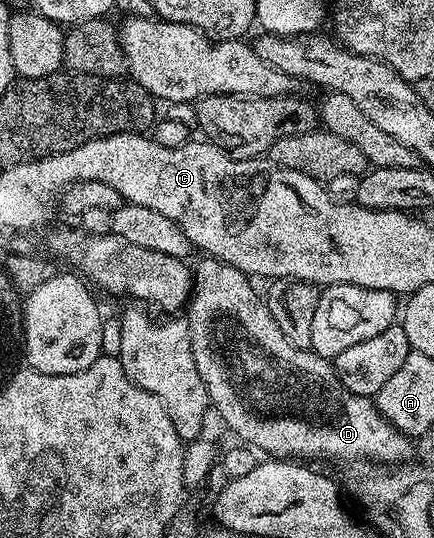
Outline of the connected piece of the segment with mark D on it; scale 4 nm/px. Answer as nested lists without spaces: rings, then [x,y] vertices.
[[[203,258],[199,265],[193,268],[193,299],[185,312],[185,319],[191,331],[191,349],[193,350],[193,362],[197,362],[197,374],[201,374],[201,382],[205,382],[205,390],[211,399],[210,407],[219,411],[219,416],[240,436],[244,445],[258,450],[271,458],[294,458],[299,462],[315,462],[324,456],[327,460],[355,460],[351,462],[370,462],[380,466],[398,466],[406,464],[412,459],[411,444],[412,437],[398,432],[392,424],[384,420],[379,409],[375,407],[375,401],[370,396],[358,396],[343,388],[339,375],[335,372],[334,363],[328,357],[319,356],[316,352],[305,348],[295,348],[285,334],[281,334],[281,326],[273,322],[271,311],[266,299],[255,293],[252,277],[247,276],[241,270],[229,266],[225,262],[214,258]]]

